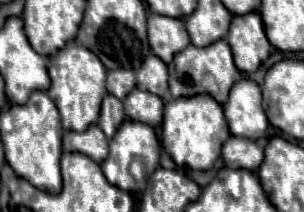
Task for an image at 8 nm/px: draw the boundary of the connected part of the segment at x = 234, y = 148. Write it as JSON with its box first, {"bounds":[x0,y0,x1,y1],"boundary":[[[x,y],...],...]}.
{"bounds":[223,136,263,172],"boundary":[[[231,136],[223,144],[223,160],[227,168],[245,168],[257,172],[263,160],[263,148],[253,140],[241,140]]]}

